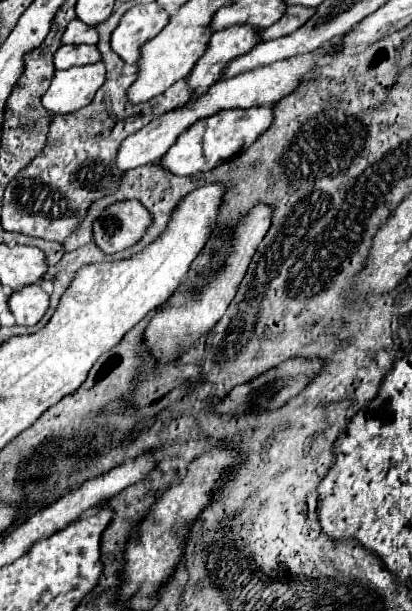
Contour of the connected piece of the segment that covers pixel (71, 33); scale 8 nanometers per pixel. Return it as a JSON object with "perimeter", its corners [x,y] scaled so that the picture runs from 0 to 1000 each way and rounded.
{"perimeter":[[[177,31],[172,38],[167,38],[167,44],[158,47],[158,54],[153,54],[153,61],[148,61],[148,70],[182,70],[182,74],[192,74],[192,70],[211,70],[211,74],[231,74],[235,70],[235,51],[226,54],[231,47],[221,44],[221,41],[206,41],[201,34],[192,34],[192,31]]]}

